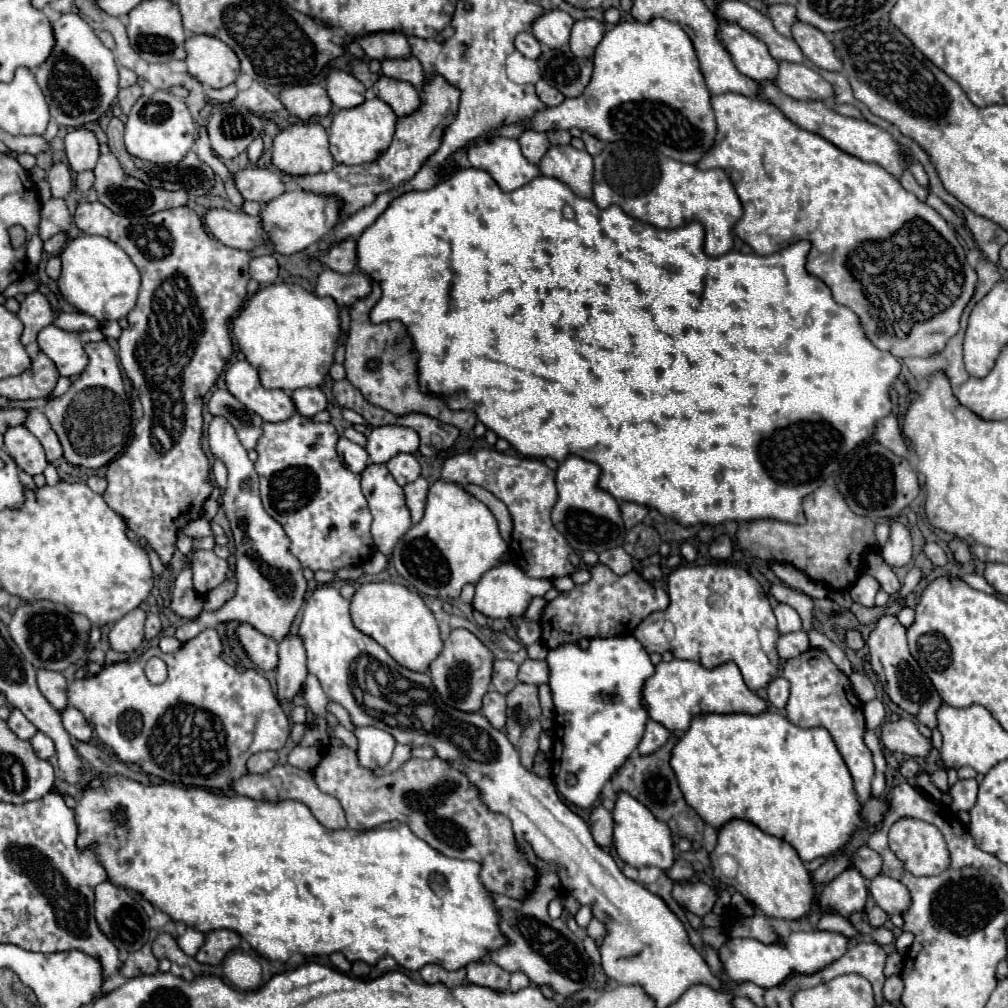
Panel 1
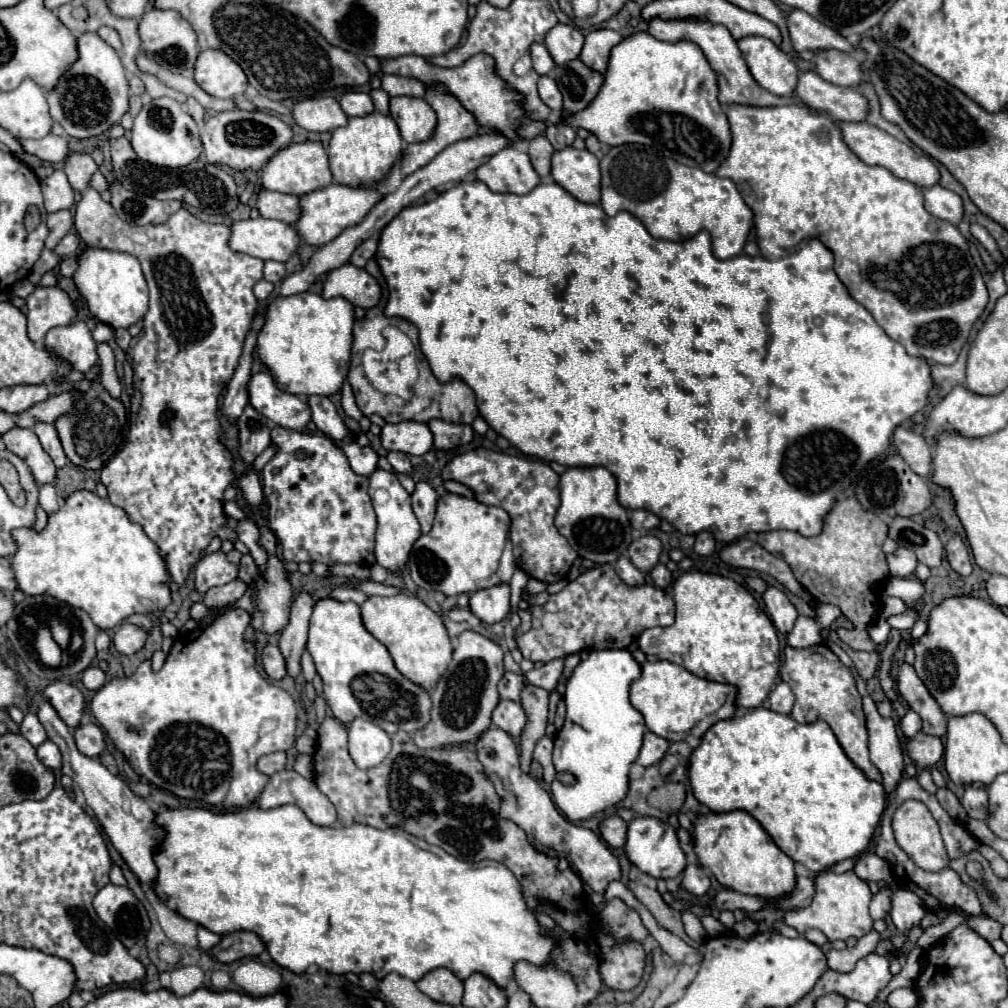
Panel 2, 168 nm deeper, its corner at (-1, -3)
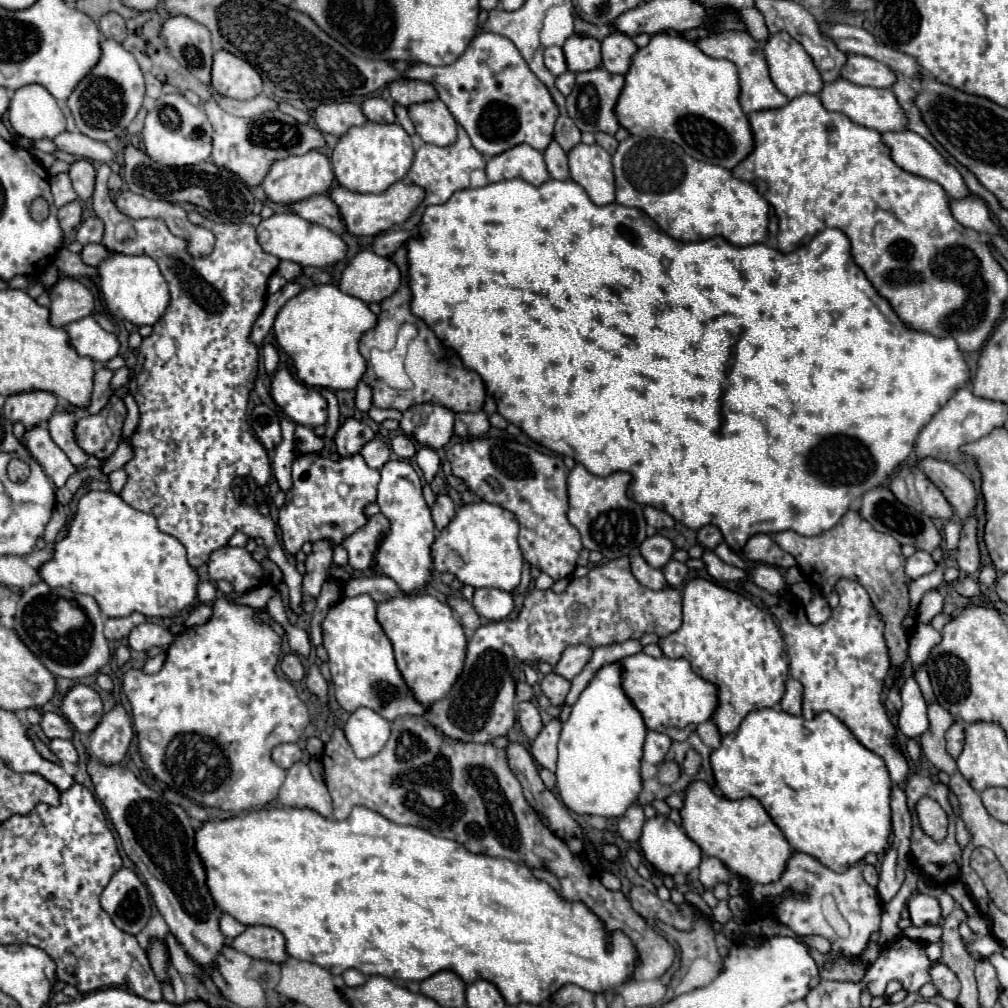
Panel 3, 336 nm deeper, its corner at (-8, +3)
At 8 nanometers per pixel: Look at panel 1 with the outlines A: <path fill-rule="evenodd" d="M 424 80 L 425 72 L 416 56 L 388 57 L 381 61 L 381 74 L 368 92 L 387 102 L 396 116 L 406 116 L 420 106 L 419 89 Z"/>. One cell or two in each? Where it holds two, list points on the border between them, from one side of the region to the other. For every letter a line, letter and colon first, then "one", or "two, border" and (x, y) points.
A: two, border (380, 74), (402, 79), (418, 89)

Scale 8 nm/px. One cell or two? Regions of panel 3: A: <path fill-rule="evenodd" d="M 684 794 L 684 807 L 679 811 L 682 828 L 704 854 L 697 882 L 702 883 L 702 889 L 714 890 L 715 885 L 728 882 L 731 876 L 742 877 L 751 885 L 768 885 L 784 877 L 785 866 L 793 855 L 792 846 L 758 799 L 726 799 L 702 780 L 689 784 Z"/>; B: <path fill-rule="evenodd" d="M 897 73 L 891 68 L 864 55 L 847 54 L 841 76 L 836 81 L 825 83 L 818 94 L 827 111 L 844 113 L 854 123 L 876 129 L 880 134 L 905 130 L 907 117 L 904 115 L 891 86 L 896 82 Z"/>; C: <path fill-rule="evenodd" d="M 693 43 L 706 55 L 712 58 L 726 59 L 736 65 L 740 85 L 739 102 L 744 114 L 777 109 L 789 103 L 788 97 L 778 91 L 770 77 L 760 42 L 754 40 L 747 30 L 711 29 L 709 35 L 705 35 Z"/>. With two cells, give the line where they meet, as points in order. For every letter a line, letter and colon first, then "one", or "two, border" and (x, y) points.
A: two, border (704, 855), (715, 856), (731, 875)
B: two, border (840, 76), (860, 85), (890, 88)
C: one

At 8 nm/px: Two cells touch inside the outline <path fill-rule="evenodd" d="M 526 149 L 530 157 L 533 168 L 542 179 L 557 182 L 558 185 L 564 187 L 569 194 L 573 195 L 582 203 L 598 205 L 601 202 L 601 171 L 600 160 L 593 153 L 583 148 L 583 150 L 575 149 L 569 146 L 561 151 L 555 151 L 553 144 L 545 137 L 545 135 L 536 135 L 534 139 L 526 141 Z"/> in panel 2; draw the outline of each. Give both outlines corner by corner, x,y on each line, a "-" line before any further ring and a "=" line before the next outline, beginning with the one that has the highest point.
536,135
534,139
526,141
526,149
533,168
542,179
547,180
552,171
552,155
555,153
553,144
545,135
=
569,146
552,155
551,181
582,203
600,204
601,178
600,160
587,148
578,150

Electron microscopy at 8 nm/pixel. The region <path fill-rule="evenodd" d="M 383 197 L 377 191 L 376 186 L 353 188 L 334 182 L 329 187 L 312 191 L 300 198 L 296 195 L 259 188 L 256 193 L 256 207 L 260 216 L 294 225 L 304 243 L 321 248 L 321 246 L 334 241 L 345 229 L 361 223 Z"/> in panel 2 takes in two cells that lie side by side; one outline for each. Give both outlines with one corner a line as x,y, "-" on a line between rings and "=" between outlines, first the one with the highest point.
334,182
329,187
312,191
312,193
300,197
301,218
297,224
294,224
295,229
304,243
321,248
321,246
334,241
345,229
361,223
383,197
377,191
376,186
353,188
=
259,188
256,200
260,216
277,219
283,223
288,223
288,225
297,224
301,218
300,198
296,195

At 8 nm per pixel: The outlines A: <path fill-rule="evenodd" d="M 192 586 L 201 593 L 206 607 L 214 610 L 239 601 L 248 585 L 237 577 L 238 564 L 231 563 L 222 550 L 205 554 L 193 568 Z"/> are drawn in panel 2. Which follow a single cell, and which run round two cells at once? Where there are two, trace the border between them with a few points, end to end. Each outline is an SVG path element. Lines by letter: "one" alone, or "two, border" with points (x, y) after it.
A: two, border (237, 578), (224, 584), (211, 586), (202, 594)

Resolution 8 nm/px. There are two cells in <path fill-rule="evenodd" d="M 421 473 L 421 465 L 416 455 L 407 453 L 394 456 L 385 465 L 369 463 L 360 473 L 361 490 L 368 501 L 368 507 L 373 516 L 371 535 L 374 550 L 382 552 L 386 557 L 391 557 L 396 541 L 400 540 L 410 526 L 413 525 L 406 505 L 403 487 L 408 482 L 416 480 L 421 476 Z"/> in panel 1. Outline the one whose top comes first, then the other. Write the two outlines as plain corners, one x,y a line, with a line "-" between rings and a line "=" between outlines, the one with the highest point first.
398,454
386,462
386,468
400,487
421,476
421,465
416,455
=
369,463
360,473
361,490
366,500
370,513
373,516
371,535
374,550
382,552
386,557
391,557
396,541
400,540
404,533
413,525
408,511
403,487
400,487
384,464

